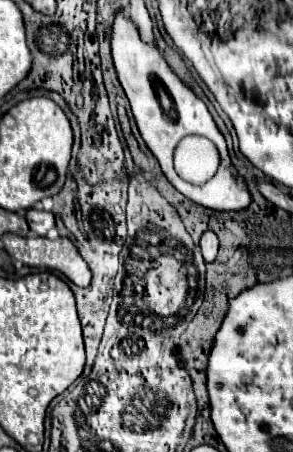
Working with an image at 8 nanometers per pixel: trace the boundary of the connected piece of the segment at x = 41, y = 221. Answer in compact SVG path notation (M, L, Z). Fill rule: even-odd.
M28 209L24 217L26 217L28 225L30 225L30 231L34 231L36 235L46 235L54 227L54 215L50 211Z

